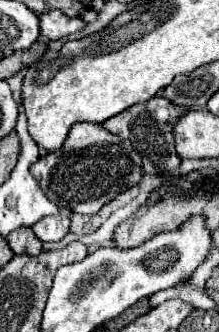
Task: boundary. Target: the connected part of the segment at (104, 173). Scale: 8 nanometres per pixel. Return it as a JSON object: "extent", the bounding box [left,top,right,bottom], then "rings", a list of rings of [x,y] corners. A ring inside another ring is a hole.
{"extent":[31,122,143,216],"rings":[[[83,122],[71,128],[61,150],[39,158],[39,162],[31,166],[31,174],[53,204],[77,214],[93,216],[121,192],[141,182],[143,164],[129,140],[117,138],[101,124]]]}

